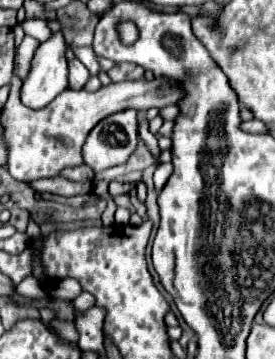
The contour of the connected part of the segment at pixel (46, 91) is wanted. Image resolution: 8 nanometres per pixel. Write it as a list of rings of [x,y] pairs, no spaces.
[[[55,32],[43,42],[31,62],[31,70],[21,86],[21,102],[27,108],[45,108],[57,94],[67,88],[65,36]]]

